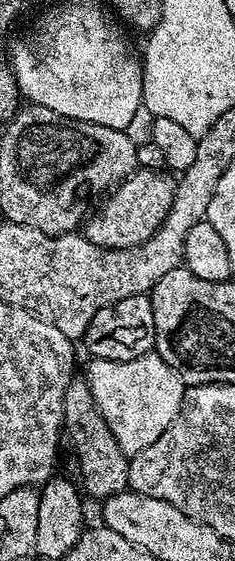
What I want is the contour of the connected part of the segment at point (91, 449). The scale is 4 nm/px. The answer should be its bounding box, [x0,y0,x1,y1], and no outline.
[62,377,130,500]

